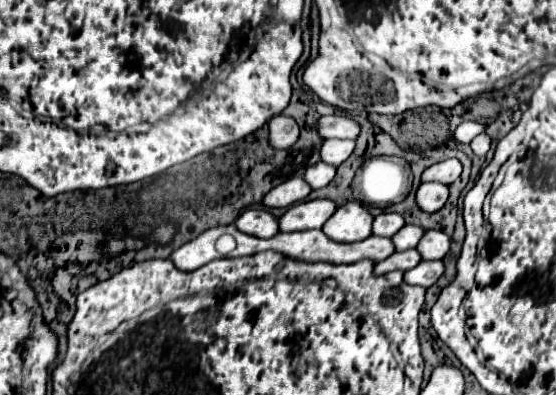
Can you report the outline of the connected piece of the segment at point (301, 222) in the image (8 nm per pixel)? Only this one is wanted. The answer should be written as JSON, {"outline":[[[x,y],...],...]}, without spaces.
{"outline":[[[329,199],[295,203],[279,217],[279,231],[321,229],[323,223],[333,215],[335,209],[337,209],[337,205]]]}

